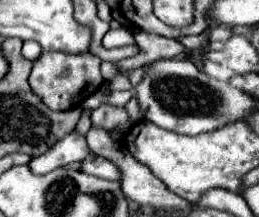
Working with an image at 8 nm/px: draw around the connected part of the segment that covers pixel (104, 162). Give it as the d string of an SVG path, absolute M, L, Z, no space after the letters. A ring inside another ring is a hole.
M91 154L89 160L83 160L81 166L83 166L81 170L85 170L87 174L93 174L93 176L97 176L97 178L115 180L115 182L121 180L121 172L119 172L119 168L115 168L115 164L111 164L107 158L101 158L101 156Z

